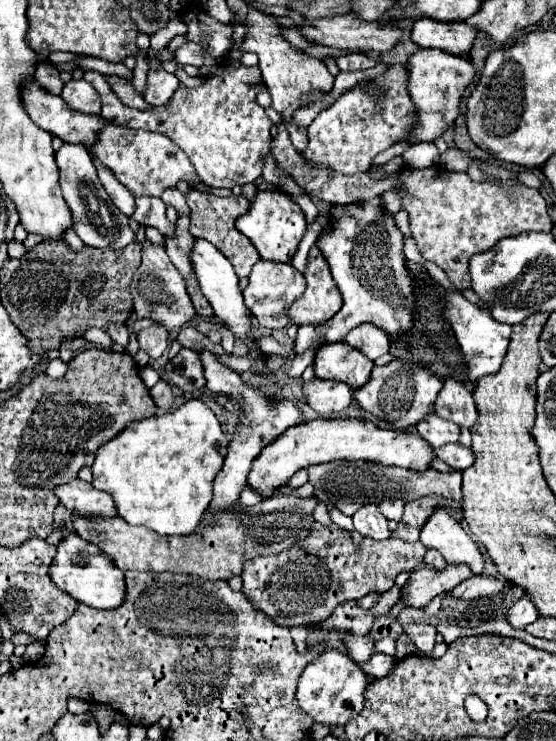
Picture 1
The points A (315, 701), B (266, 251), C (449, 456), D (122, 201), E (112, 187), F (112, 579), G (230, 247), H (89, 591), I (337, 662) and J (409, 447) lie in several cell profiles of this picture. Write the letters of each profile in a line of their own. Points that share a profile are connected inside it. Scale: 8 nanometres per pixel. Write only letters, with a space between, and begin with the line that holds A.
A I
B
C
D E
F H
G
J

